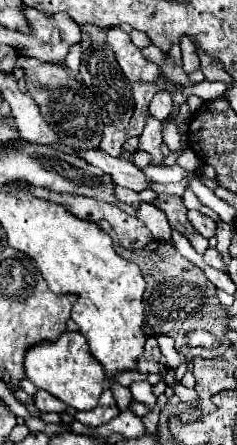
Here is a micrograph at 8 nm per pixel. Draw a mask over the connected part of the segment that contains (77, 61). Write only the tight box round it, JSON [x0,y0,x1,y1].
[65,43,81,71]

